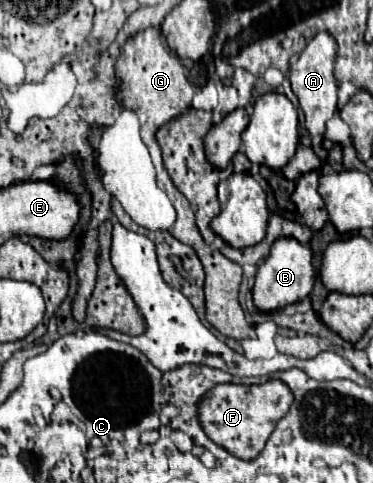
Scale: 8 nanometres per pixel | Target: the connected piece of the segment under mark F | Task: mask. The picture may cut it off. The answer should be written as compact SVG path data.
M268 380L256 386L218 384L198 406L200 424L210 440L242 460L252 460L262 452L276 422L286 416L292 400L292 392L282 380Z

